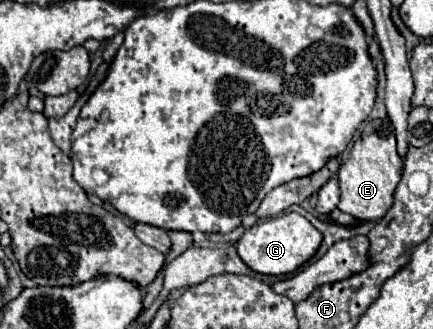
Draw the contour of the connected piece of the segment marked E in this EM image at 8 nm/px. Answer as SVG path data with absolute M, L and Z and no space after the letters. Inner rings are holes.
M387 118L369 122L361 134L359 140L355 140L349 158L339 168L339 186L341 186L341 202L339 210L351 214L357 220L379 220L385 216L385 212L393 204L395 188L401 180L401 168L403 160L397 154L395 144L395 132Z

